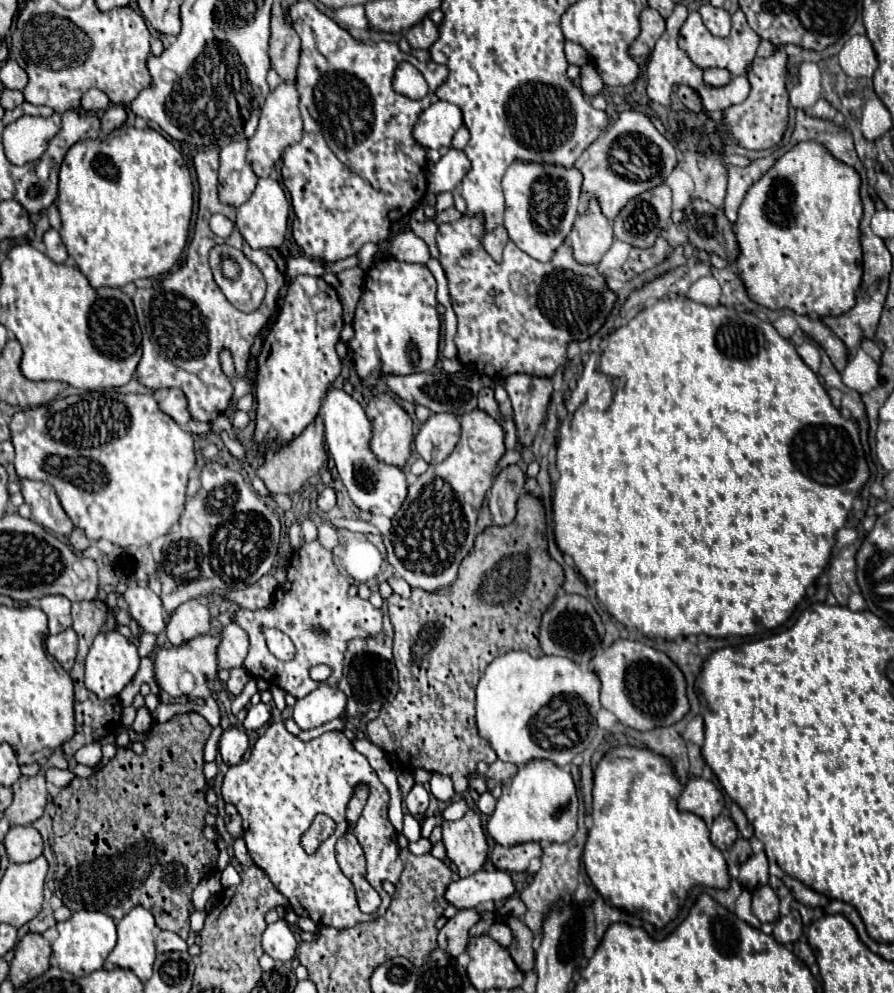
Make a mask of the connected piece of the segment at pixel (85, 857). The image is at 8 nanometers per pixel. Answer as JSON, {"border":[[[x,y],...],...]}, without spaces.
{"border":[[[197,712],[175,714],[165,724],[155,722],[145,740],[145,754],[137,756],[133,750],[117,750],[115,758],[111,758],[103,770],[89,778],[73,778],[73,782],[53,798],[53,852],[59,862],[55,872],[57,896],[67,908],[73,912],[97,910],[119,922],[125,912],[155,898],[147,888],[161,886],[159,914],[163,916],[167,910],[167,920],[159,920],[157,926],[187,938],[191,892],[205,876],[213,874],[219,856],[217,846],[203,836],[203,816],[213,812],[205,800],[207,780],[203,774],[203,748],[211,730],[211,724]]]}

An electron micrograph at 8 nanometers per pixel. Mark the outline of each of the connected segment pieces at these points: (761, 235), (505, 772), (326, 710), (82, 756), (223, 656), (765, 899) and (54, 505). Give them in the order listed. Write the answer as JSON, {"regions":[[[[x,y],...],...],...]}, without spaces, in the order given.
{"regions":[[[[807,140],[797,144],[795,148],[791,148],[789,152],[785,152],[745,194],[741,206],[739,206],[739,218],[733,226],[739,248],[741,248],[741,256],[737,258],[737,270],[741,272],[741,280],[747,286],[747,294],[753,302],[769,308],[769,310],[781,310],[781,308],[789,308],[795,314],[813,314],[817,312],[817,316],[825,318],[825,316],[839,316],[841,312],[847,312],[849,308],[853,308],[855,304],[855,292],[861,284],[861,276],[863,276],[863,252],[861,252],[861,242],[859,242],[859,222],[863,216],[863,206],[861,206],[861,198],[859,198],[859,174],[847,166],[845,162],[833,158],[827,148],[815,140]]],[[[495,760],[493,764],[489,764],[489,772],[487,776],[497,780],[497,782],[505,782],[509,780],[509,776],[513,776],[513,772],[517,772],[517,766],[511,762],[503,762],[503,760]]],[[[321,684],[307,696],[297,698],[293,706],[293,718],[301,730],[311,730],[323,726],[333,718],[341,718],[345,714],[345,706],[347,696],[339,688]]],[[[99,742],[87,744],[81,750],[77,750],[77,754],[75,754],[75,760],[79,764],[85,764],[85,766],[95,766],[102,758],[103,754],[101,754],[101,744]]],[[[227,624],[219,632],[221,640],[217,646],[217,664],[219,668],[237,668],[245,660],[245,652],[249,650],[249,638],[245,636],[245,630],[237,624]]],[[[761,886],[753,890],[753,900],[751,900],[751,912],[765,924],[765,922],[775,922],[779,916],[779,898],[771,890],[771,886]]],[[[21,480],[21,494],[25,498],[25,504],[31,506],[31,516],[37,524],[63,536],[69,536],[73,532],[75,526],[61,508],[61,502],[57,500],[57,494],[53,492],[51,484]]]]}

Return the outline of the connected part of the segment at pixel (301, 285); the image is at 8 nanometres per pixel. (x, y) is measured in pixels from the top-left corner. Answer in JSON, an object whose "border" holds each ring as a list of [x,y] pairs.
{"border":[[[297,276],[287,290],[281,318],[257,356],[257,444],[277,448],[277,438],[293,440],[315,420],[323,396],[341,374],[341,360],[335,352],[341,328],[343,308],[333,286],[317,276]]]}

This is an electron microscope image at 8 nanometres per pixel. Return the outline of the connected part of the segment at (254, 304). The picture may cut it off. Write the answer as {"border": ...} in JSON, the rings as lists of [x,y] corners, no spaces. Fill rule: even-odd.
{"border":[[[221,244],[213,248],[211,252],[211,270],[215,276],[215,282],[219,284],[227,299],[243,312],[253,312],[259,308],[263,296],[265,296],[265,280],[261,276],[261,270],[255,270],[255,264],[249,262],[241,250]],[[231,258],[239,264],[239,276],[235,280],[225,278],[221,272],[221,260]]]}

